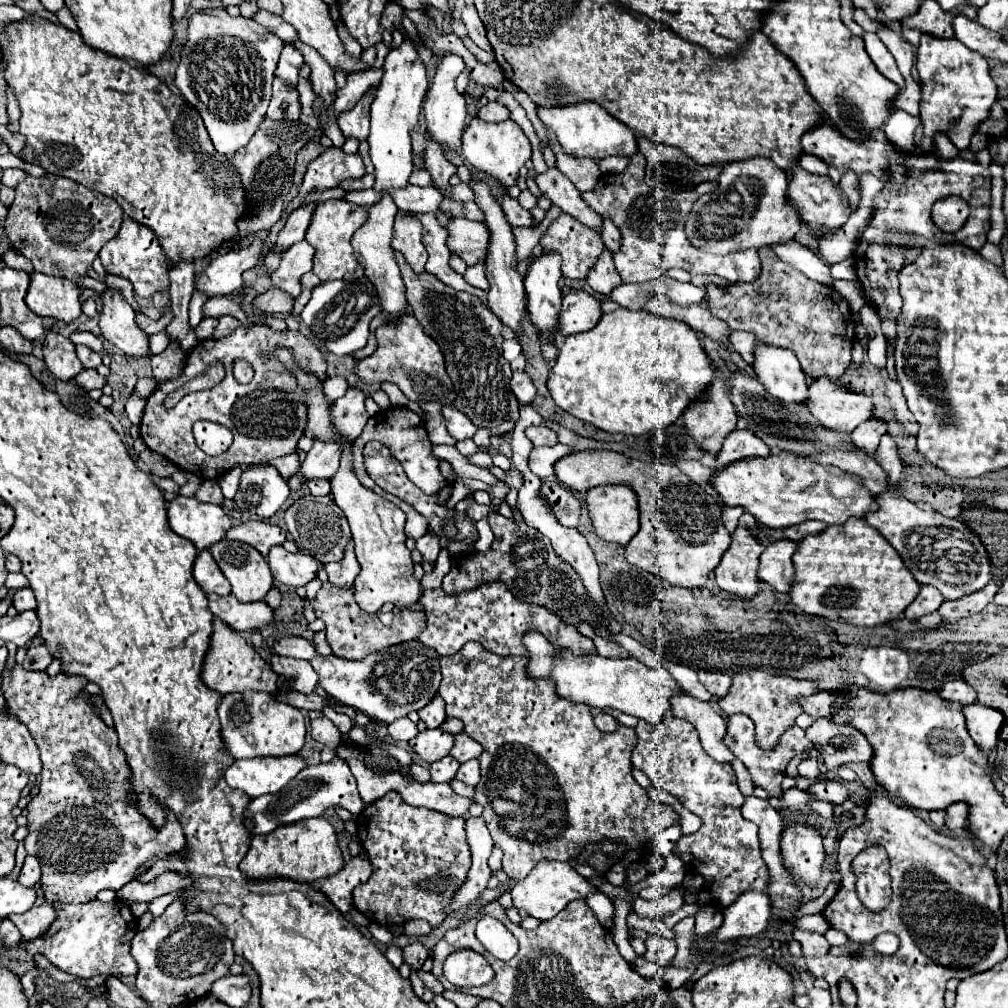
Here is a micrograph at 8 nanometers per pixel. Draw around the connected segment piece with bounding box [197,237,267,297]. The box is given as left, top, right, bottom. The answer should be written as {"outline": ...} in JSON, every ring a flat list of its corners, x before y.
{"outline":[[255,237,251,245,227,253,217,253,211,259,211,265,207,265,197,275,197,289,205,291,209,297,227,295,235,291,237,287,241,287,241,273,257,265,265,245,267,245,265,239]]}

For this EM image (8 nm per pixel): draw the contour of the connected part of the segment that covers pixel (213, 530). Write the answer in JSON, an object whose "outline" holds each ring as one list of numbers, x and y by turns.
{"outline":[[177,495,169,503,167,517,171,529,193,541,199,551,221,541,225,531,231,527,231,521,221,505,201,503,195,497,185,495]]}

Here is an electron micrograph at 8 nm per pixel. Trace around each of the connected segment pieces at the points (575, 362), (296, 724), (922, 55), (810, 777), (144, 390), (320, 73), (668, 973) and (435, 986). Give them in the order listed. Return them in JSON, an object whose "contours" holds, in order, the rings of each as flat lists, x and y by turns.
{"contours":[[[619,307,613,313,603,313,601,321,591,331,569,335,565,339,559,349,557,363,549,371,547,387,555,403,577,419,609,433,645,435,675,423,685,407,707,389,711,379,711,359,689,325,675,319,663,319,651,311,631,311]],[[243,691,227,693,219,705,221,737,227,743,227,751,235,759,263,757,263,755,295,755,305,743,305,715,303,711,275,701,273,693]],[[923,33,917,49,917,71,921,81,921,119,925,125,921,147,929,151,933,147,933,133,947,131,957,149,967,149,977,125,989,117,989,109,997,101,997,87,991,79,987,59,957,39,927,37]],[[801,759,797,769,799,769,799,775,795,777,797,787,805,791,809,785,813,785,813,783,817,781,817,775,819,775,819,763,817,763,817,759]],[[139,379,135,385,135,393,139,393,143,401,153,393,153,389,155,389,155,379]],[[293,41,293,45,303,53,305,63,311,67,313,91,325,99,325,107,331,105,335,101,335,79,331,65,327,65,327,61,323,61,323,57,319,57,319,53,315,53,315,49,311,49,309,45,301,41]],[[665,967,663,969,663,979,671,989,677,989,685,985,693,975,693,969,675,969,675,967]],[[417,971,417,975,419,975,419,979,423,981,423,985,427,987,427,989,431,989,433,993,443,993,443,985,439,983,439,979,433,975,433,973,425,973,425,971]]]}

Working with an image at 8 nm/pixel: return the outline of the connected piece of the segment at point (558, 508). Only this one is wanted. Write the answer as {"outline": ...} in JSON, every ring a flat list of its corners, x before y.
{"outline":[[547,479,541,491,543,491,543,497,549,501,549,505,553,505,553,511,563,525,567,527,579,525,579,509,585,505,583,497,577,497,575,491,567,489,555,479]]}

